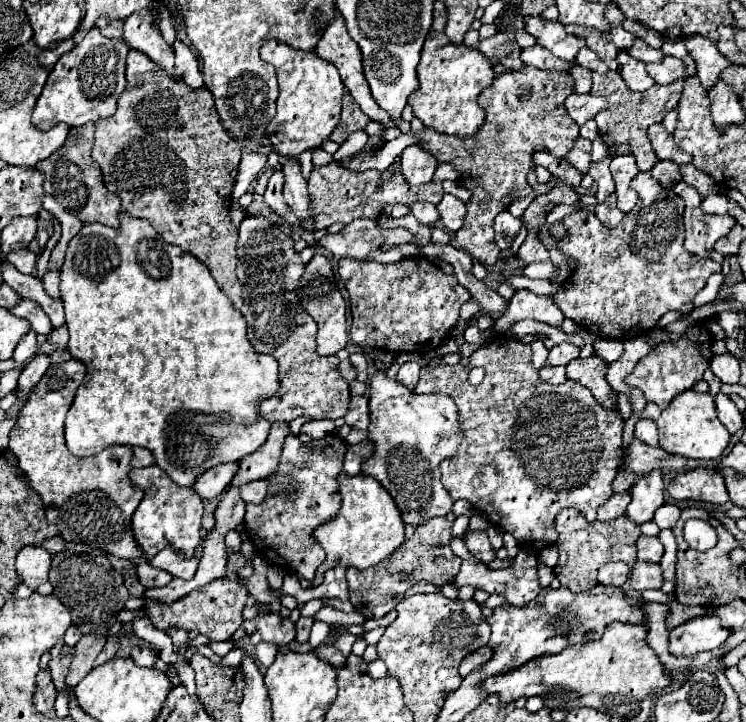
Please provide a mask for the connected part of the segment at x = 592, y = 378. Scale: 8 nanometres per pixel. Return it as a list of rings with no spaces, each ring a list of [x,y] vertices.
[[[592,355],[590,359],[570,361],[566,365],[566,377],[588,387],[592,395],[596,395],[596,401],[600,401],[606,409],[616,409],[616,397],[612,393],[612,387],[606,381],[606,369],[608,363]]]

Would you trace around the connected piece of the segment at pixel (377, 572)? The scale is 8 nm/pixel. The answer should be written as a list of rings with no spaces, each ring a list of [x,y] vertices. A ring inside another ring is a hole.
[[[434,517],[428,523],[420,525],[414,531],[412,539],[404,541],[390,557],[386,557],[378,565],[362,571],[356,567],[348,567],[346,581],[350,589],[350,603],[354,605],[354,609],[360,611],[366,619],[380,619],[388,611],[392,611],[398,601],[404,599],[404,593],[418,581],[428,581],[436,587],[452,583],[460,571],[462,559],[456,557],[450,549],[450,527],[452,523],[446,517]]]

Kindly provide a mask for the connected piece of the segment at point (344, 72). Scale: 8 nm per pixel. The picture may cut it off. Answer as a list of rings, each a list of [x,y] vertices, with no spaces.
[[[336,11],[334,23],[324,31],[324,37],[320,39],[320,43],[318,43],[318,47],[316,47],[316,55],[322,57],[324,61],[332,63],[332,65],[340,71],[340,77],[342,77],[342,81],[344,81],[348,93],[352,95],[352,99],[360,105],[360,109],[362,109],[372,121],[378,121],[378,123],[382,123],[382,125],[388,125],[388,123],[390,123],[390,115],[376,105],[376,101],[374,101],[374,97],[372,97],[372,93],[370,93],[370,89],[368,89],[368,83],[366,83],[366,77],[364,77],[364,71],[362,71],[360,49],[358,49],[356,41],[348,35],[346,25],[344,25],[344,19],[342,19],[342,15],[340,15],[338,11]]]

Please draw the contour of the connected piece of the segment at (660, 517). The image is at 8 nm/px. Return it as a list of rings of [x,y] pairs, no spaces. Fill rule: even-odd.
[[[666,503],[662,505],[656,515],[654,515],[654,523],[660,527],[660,529],[672,529],[676,525],[680,517],[680,507],[678,505],[672,505],[672,503]]]

